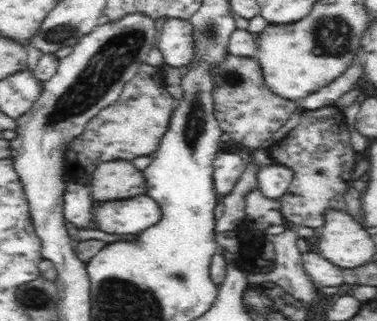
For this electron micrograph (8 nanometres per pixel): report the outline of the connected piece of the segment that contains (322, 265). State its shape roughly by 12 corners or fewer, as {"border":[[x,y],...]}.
{"border":[[316,251],[300,252],[306,274],[323,287],[342,286],[341,267]]}

